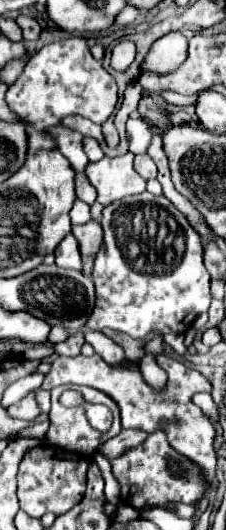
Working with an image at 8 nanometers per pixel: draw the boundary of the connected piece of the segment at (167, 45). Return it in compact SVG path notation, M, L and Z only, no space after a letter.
M184 32L169 33L154 43L150 53L142 61L142 69L154 73L174 71L187 57L188 39Z

